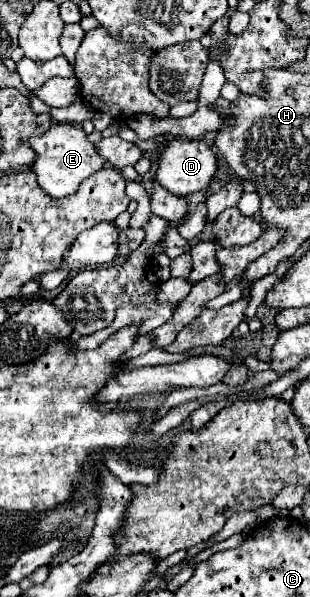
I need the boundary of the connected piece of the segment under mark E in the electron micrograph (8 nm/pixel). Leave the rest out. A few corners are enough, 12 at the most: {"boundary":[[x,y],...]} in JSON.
{"boundary":[[80,125],[32,137],[32,171],[68,197],[104,167]]}

